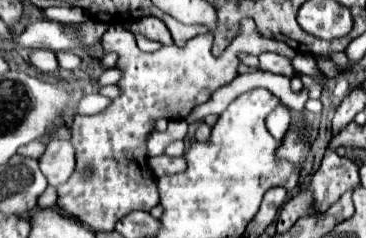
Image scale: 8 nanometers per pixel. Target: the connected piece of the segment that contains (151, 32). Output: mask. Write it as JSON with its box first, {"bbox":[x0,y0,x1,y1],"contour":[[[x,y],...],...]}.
{"bbox":[129,16,173,44],"contour":[[[147,16],[147,18],[141,18],[141,20],[135,20],[129,30],[133,34],[143,34],[151,40],[157,40],[161,44],[173,44],[173,38],[171,38],[171,32],[169,28],[163,24],[163,20],[155,18],[155,16]]]}

